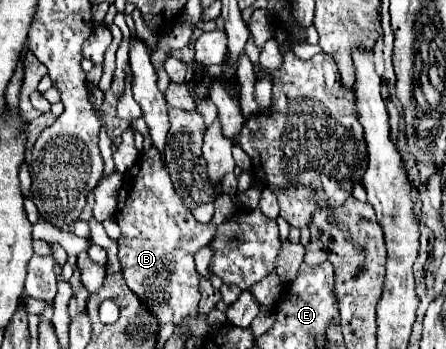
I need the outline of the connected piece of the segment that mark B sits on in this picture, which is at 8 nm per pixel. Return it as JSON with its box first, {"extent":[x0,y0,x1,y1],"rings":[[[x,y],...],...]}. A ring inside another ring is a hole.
{"extent":[115,147,237,325],"rings":[[[151,147],[147,153],[141,153],[137,163],[125,173],[119,191],[119,211],[115,215],[115,221],[121,227],[119,261],[129,289],[133,289],[133,293],[137,293],[141,301],[157,313],[161,325],[169,321],[177,325],[183,317],[193,317],[197,311],[199,273],[193,257],[201,247],[213,241],[217,225],[237,213],[237,201],[233,201],[231,195],[221,193],[217,197],[213,221],[203,225],[195,221],[193,213],[189,213],[185,205],[181,205],[181,197],[173,193],[173,183],[161,167],[165,167],[161,165],[161,155]],[[173,219],[175,233],[171,233]]]}

